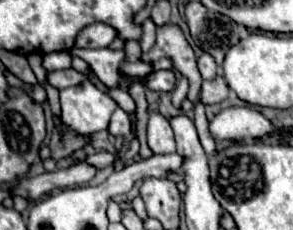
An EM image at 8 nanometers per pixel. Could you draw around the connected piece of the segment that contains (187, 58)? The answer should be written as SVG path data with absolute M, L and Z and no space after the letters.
M167 24L167 26L157 28L157 42L151 48L151 52L141 56L141 60L157 62L159 54L173 58L175 70L179 70L189 80L189 100L197 102L203 80L201 80L201 74L197 70L195 54L193 54L191 46L187 44L187 40L183 38L183 34L181 34L181 30L177 26Z

